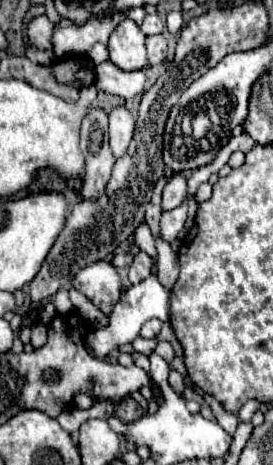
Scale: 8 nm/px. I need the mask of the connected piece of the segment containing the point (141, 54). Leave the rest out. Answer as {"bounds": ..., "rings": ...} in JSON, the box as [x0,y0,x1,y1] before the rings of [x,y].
{"bounds":[108,20,148,72],"rings":[[[134,20],[120,22],[108,40],[110,62],[126,72],[146,68],[148,58],[144,38],[146,36],[142,34],[142,30]]]}

